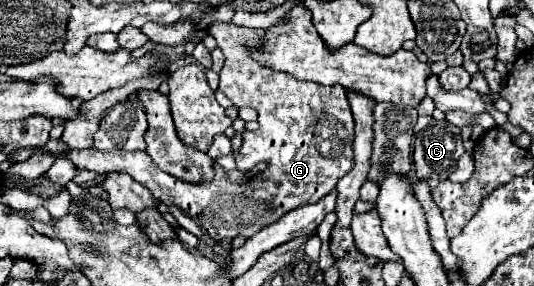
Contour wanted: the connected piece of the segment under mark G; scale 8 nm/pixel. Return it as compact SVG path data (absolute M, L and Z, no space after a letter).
M229 21L209 25L209 33L217 39L217 45L225 55L219 87L233 105L249 105L259 113L259 129L243 135L243 145L233 153L233 159L237 167L267 163L269 169L265 167L265 171L251 177L247 183L237 185L229 183L225 171L215 163L215 177L209 183L187 183L161 171L145 151L101 153L97 149L83 149L71 151L65 157L69 157L79 169L131 175L165 205L177 205L191 219L199 221L215 241L237 235L251 237L287 211L305 203L317 203L323 195L335 189L337 181L349 173L349 169L353 169L353 117L341 85L299 81L289 73L259 65L253 51L265 39L263 29L249 29Z

